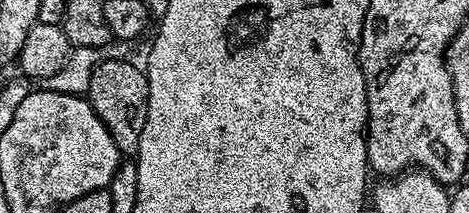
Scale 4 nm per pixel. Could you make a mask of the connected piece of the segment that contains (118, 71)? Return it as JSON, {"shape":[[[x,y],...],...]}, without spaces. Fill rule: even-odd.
{"shape":[[[103,58],[88,81],[85,98],[90,100],[96,117],[104,121],[108,133],[112,133],[112,141],[116,141],[123,156],[133,156],[140,145],[140,133],[144,133],[144,121],[148,121],[148,81],[145,70],[126,59]]]}

